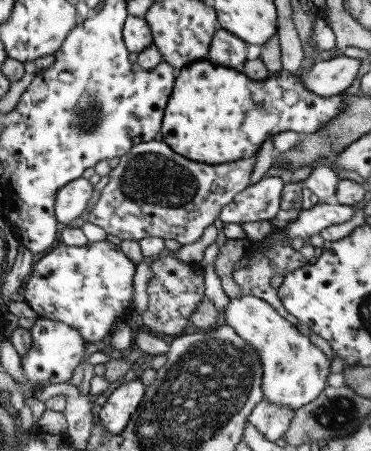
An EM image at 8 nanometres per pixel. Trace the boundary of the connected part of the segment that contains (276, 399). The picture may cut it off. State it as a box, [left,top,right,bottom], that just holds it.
[220,294,331,410]

